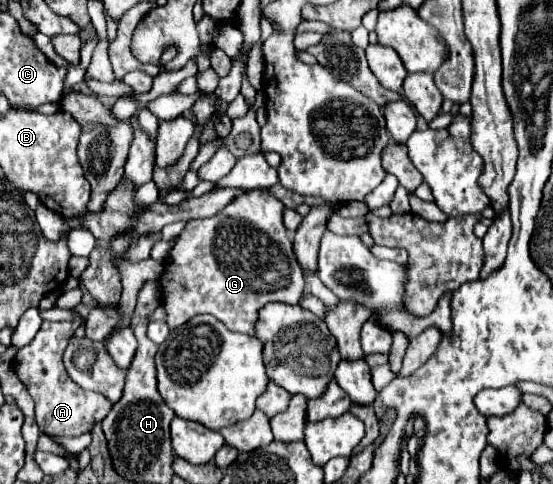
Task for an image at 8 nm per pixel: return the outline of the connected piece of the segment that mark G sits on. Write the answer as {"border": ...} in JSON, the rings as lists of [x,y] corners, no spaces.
{"border":[[[265,190],[241,194],[213,218],[189,220],[163,266],[159,290],[169,328],[195,314],[213,314],[233,332],[255,336],[257,310],[267,302],[299,304],[305,290],[303,270],[283,226],[283,206]]]}

